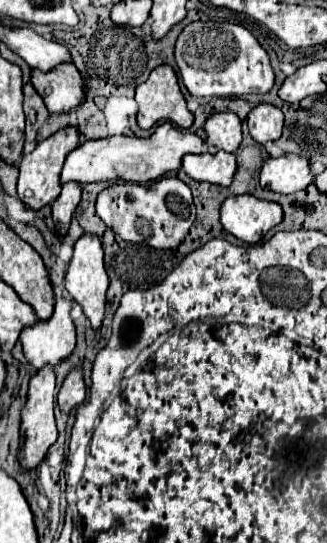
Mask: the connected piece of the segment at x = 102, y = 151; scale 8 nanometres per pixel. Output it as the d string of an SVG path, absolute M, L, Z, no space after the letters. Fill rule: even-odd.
M170 122L160 124L150 138L138 136L108 136L100 140L86 140L80 144L64 162L62 182L98 182L98 180L128 180L128 182L150 182L166 172L174 172L182 164L184 154L202 154L206 150L204 140L192 132L182 132Z

